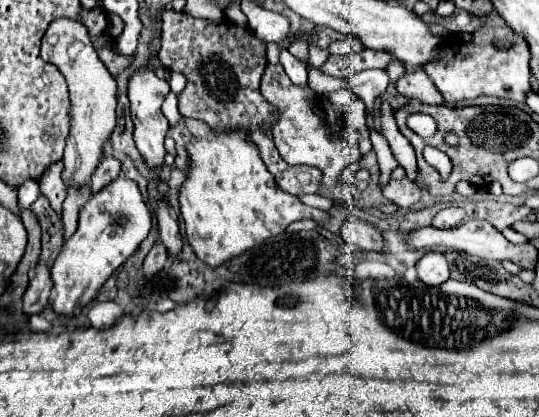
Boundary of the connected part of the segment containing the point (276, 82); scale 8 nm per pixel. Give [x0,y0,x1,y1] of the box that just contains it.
[260,65,362,203]

